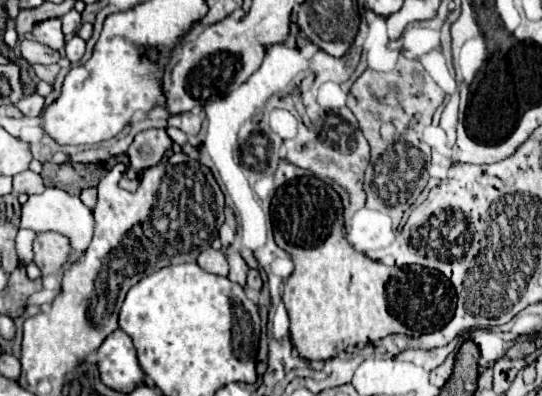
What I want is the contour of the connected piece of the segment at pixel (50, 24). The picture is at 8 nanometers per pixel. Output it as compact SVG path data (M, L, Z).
M54 18L54 20L44 20L42 24L36 24L34 30L32 30L32 36L44 44L44 46L50 46L52 50L62 50L64 48L64 34L60 30L60 20Z

